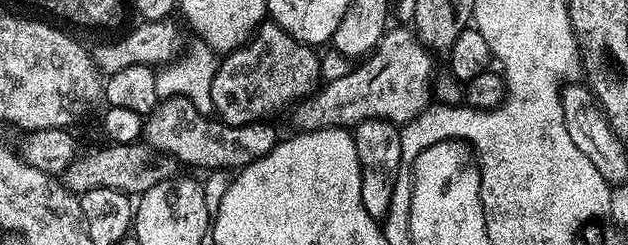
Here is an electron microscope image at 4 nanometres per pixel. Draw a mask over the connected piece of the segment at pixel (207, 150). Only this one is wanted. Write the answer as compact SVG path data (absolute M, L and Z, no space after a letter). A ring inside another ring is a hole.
M183 97L164 99L145 116L144 139L150 146L164 154L177 159L179 164L190 167L203 167L206 171L230 171L252 165L260 157L272 153L272 149L280 141L265 122L249 123L243 127L227 127L225 123L214 117L202 115L190 100Z

